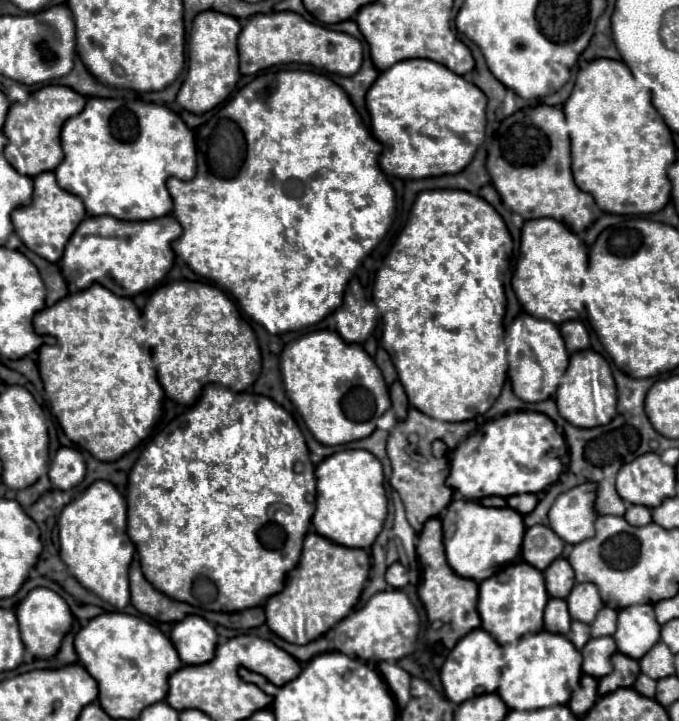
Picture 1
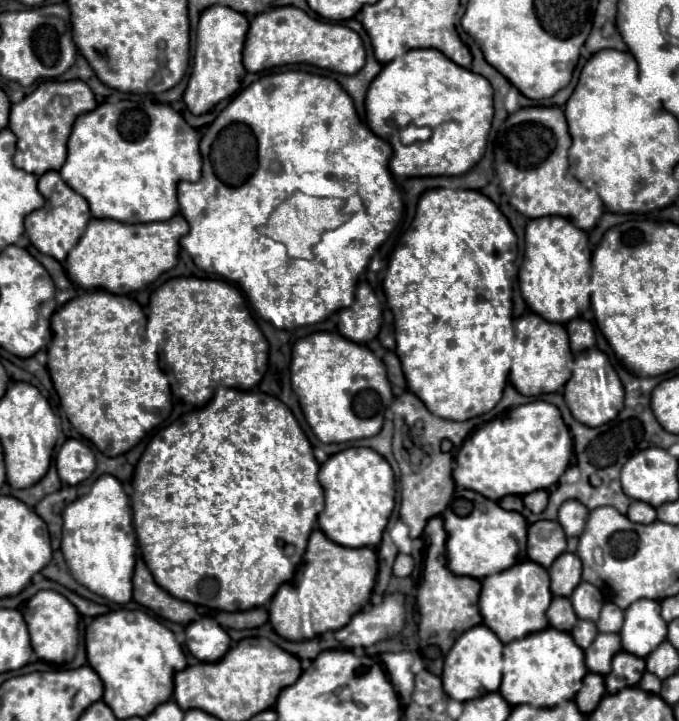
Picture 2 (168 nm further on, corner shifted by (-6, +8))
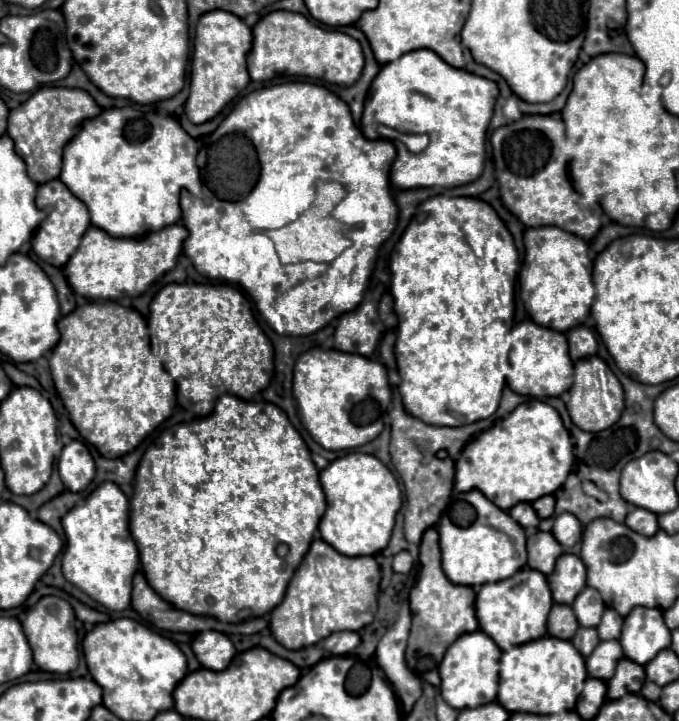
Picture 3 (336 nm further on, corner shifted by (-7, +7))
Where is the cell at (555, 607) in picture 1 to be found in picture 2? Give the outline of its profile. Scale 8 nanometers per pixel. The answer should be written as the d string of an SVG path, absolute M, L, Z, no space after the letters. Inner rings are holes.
M553 597L551 605L547 609L547 619L549 619L551 627L555 627L559 631L571 631L577 621L577 615L567 597Z

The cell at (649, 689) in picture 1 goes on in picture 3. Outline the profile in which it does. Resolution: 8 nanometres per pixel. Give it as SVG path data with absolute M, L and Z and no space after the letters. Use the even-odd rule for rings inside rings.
M644 682L644 686L642 686L642 690L640 690L640 694L644 696L644 698L648 698L650 702L658 702L658 698L660 698L660 686L656 686L654 682Z

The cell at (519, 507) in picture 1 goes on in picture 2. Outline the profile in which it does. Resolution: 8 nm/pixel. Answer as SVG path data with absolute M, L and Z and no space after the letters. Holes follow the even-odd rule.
M539 489L535 493L527 493L521 497L523 499L523 505L531 511L531 513L541 513L545 507L547 507L547 499L549 499L549 493L545 489Z

